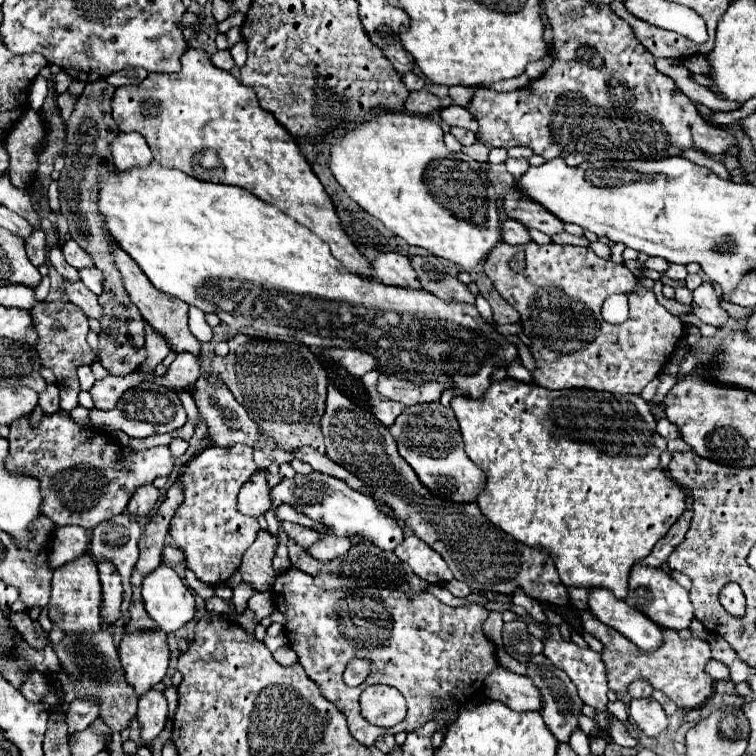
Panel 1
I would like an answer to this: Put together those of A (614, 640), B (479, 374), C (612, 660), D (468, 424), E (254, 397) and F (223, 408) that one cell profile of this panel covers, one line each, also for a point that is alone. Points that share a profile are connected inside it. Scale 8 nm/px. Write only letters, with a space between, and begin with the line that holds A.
A C
B
D
E
F

